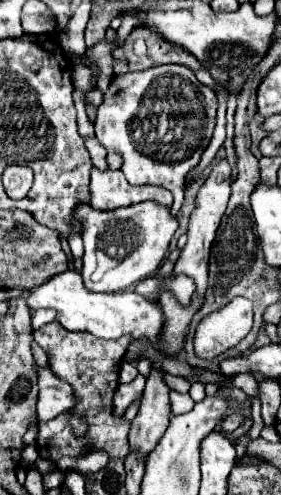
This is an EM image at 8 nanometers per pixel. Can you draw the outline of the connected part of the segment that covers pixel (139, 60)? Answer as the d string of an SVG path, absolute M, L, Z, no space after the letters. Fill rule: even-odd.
M139 26L135 28L123 48L115 48L117 58L127 58L131 72L147 70L161 64L181 64L189 70L197 72L201 70L199 60L193 54L187 54L181 46L175 46L173 42L163 42L159 34L151 34L151 30Z

